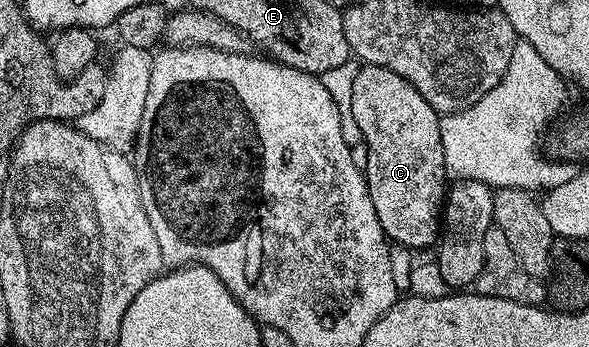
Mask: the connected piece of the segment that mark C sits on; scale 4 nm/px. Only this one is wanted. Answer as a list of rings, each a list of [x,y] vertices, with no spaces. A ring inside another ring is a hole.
[[[366,64],[356,72],[356,76],[352,80],[351,120],[354,122],[354,130],[357,133],[362,133],[362,138],[366,141],[364,173],[366,175],[366,183],[368,184],[368,196],[372,196],[372,208],[376,208],[376,216],[380,219],[380,228],[384,228],[387,239],[394,244],[399,242],[400,245],[407,246],[410,250],[422,250],[425,246],[430,245],[430,247],[433,247],[440,238],[440,215],[448,189],[448,175],[446,173],[444,152],[440,144],[439,117],[438,111],[432,108],[432,104],[428,104],[428,100],[424,100],[424,96],[420,96],[420,92],[416,92],[416,88],[412,88],[412,84],[408,84],[408,80],[404,80],[404,76],[396,76],[396,72],[392,72],[388,68]]]

